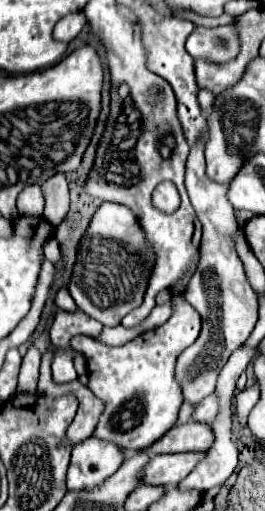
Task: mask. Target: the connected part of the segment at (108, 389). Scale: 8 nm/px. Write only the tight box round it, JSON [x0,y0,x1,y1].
[70,299,200,455]

